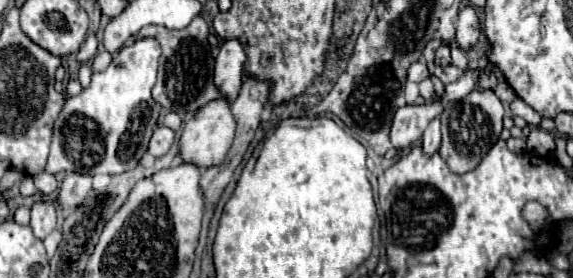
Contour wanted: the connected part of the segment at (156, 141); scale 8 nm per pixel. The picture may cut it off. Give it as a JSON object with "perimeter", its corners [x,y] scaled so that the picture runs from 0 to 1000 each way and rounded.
{"perimeter":[[[274,453],[271,475],[267,475],[267,489],[264,489],[264,511],[260,511],[260,547],[267,561],[284,561],[298,532],[302,504],[305,504],[305,475],[298,460]]]}

